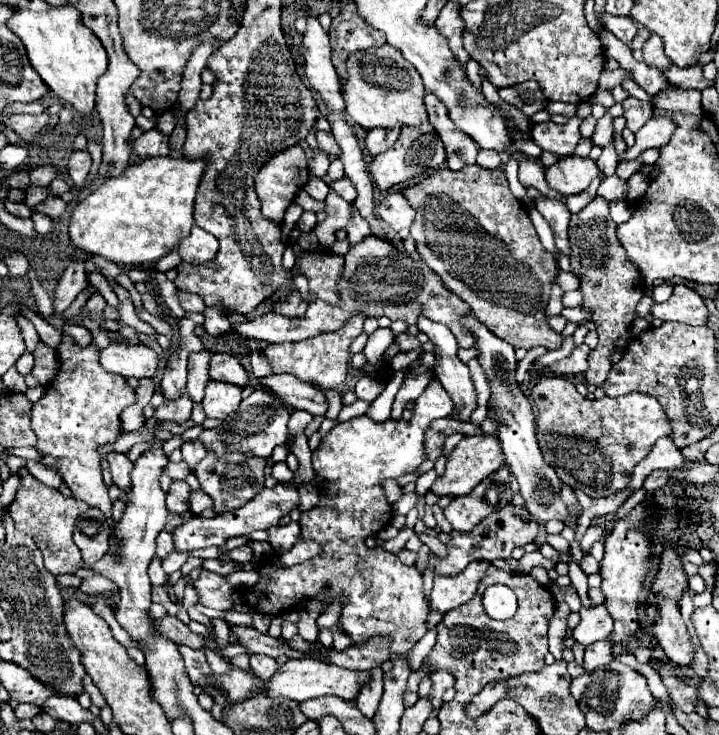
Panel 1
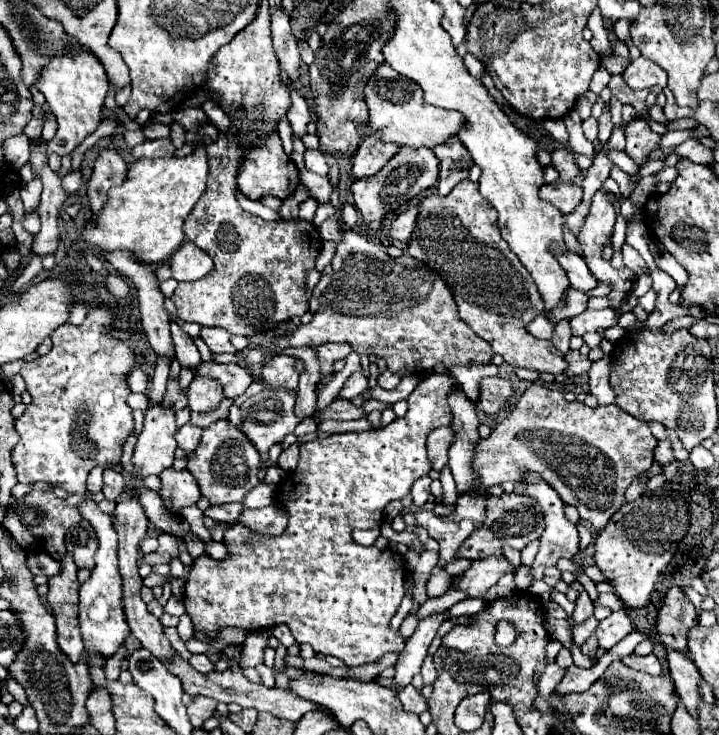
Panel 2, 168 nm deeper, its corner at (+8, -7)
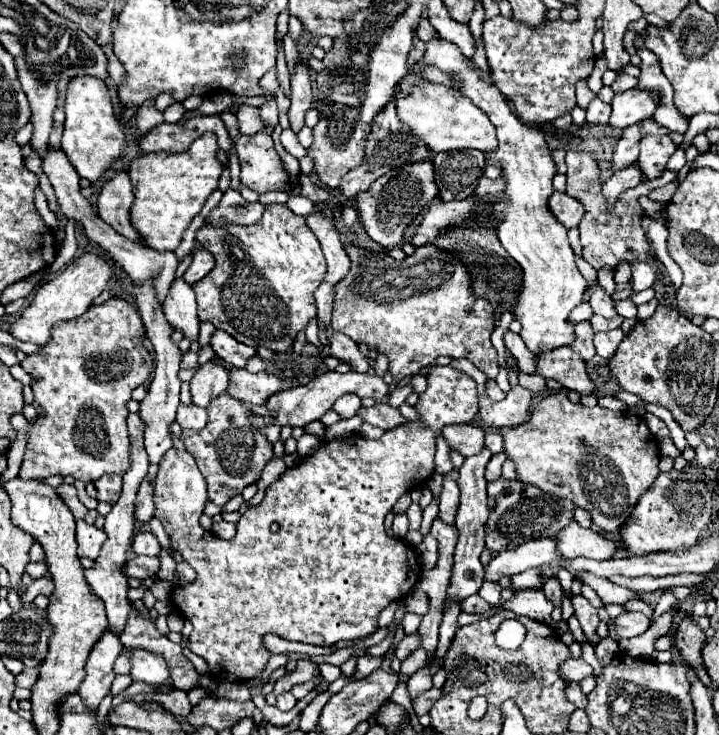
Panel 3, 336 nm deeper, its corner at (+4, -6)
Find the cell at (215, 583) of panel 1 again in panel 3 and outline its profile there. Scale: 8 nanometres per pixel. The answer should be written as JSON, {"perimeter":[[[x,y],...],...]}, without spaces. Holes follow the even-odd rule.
{"perimeter":[[[449,365],[435,367],[427,375],[427,389],[419,395],[415,409],[419,421],[407,421],[385,431],[381,439],[353,435],[343,441],[325,441],[317,453],[305,457],[301,465],[287,469],[267,487],[265,499],[241,515],[237,535],[229,541],[203,531],[199,525],[208,493],[205,477],[199,473],[195,459],[187,451],[167,451],[153,483],[155,517],[169,533],[173,549],[197,571],[193,583],[173,589],[171,603],[193,623],[187,647],[209,663],[217,679],[247,681],[255,677],[269,659],[261,643],[265,633],[277,633],[285,639],[309,645],[335,645],[339,641],[369,637],[379,627],[379,613],[415,587],[419,573],[415,549],[409,543],[387,537],[383,519],[401,495],[421,487],[423,481],[433,475],[437,435],[441,429],[451,423],[473,423],[477,415],[475,381],[465,373],[453,371]],[[273,521],[281,525],[277,533],[269,529]]]}

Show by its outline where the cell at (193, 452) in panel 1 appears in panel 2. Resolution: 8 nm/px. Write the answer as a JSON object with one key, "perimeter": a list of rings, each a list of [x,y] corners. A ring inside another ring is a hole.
{"perimeter":[[[187,422],[185,426],[181,426],[177,430],[177,444],[181,448],[185,448],[185,452],[193,452],[195,446],[199,444],[199,438],[201,438],[201,428],[199,426],[193,426],[191,422]]]}

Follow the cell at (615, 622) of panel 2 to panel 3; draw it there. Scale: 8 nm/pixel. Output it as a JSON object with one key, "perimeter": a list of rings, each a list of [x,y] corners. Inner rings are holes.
{"perimeter":[[[621,613],[609,625],[609,637],[615,641],[635,637],[639,633],[645,633],[649,629],[649,625],[651,625],[649,617],[645,617],[641,613]]]}

